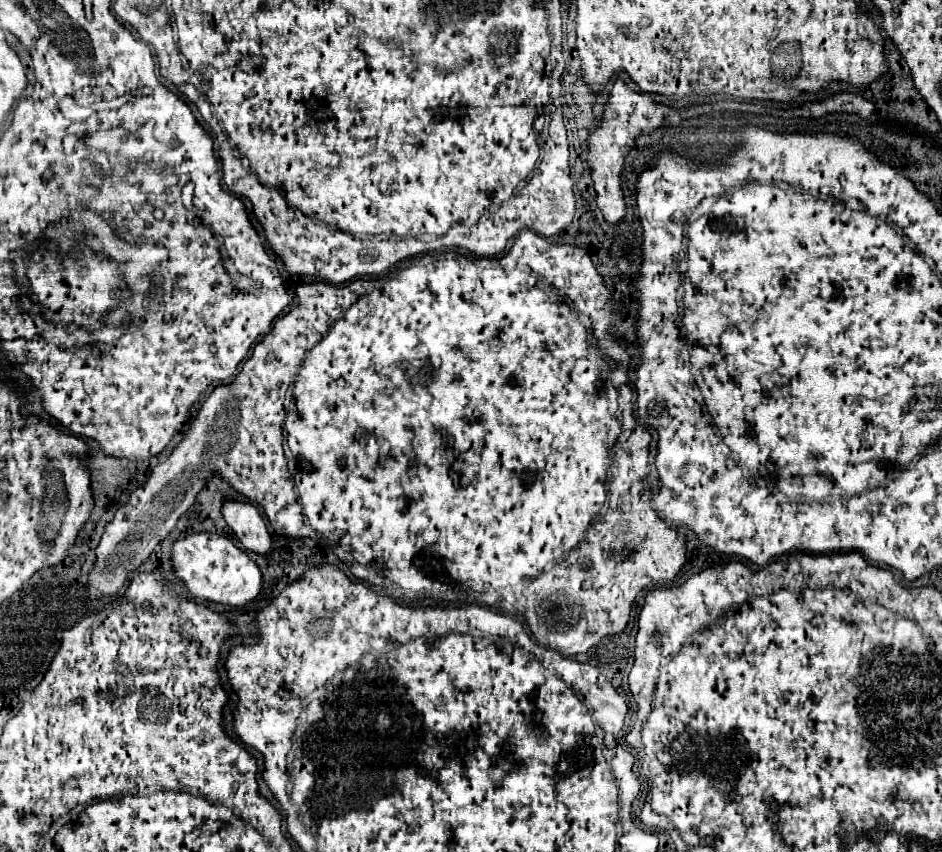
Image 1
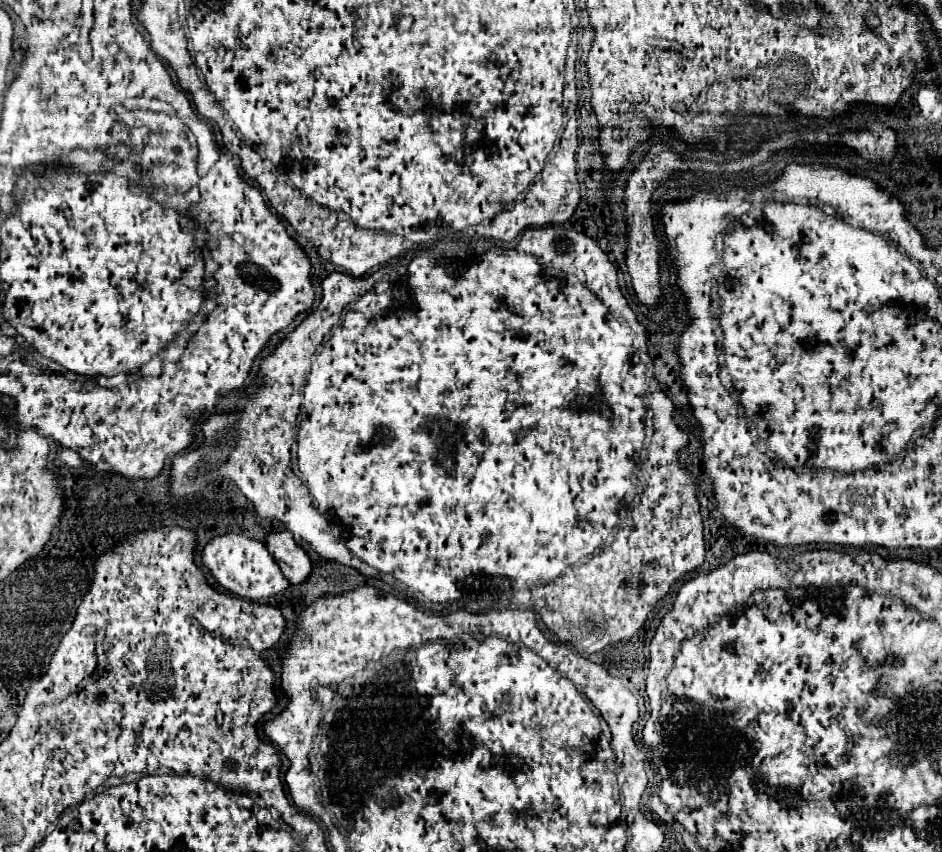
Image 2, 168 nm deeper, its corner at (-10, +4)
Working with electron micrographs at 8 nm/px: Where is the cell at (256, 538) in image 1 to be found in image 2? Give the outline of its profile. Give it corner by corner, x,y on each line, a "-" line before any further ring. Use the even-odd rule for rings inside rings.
274,532
266,538
266,546
272,552
280,570
292,584
302,584
312,572
312,560
302,546
296,544
292,532

